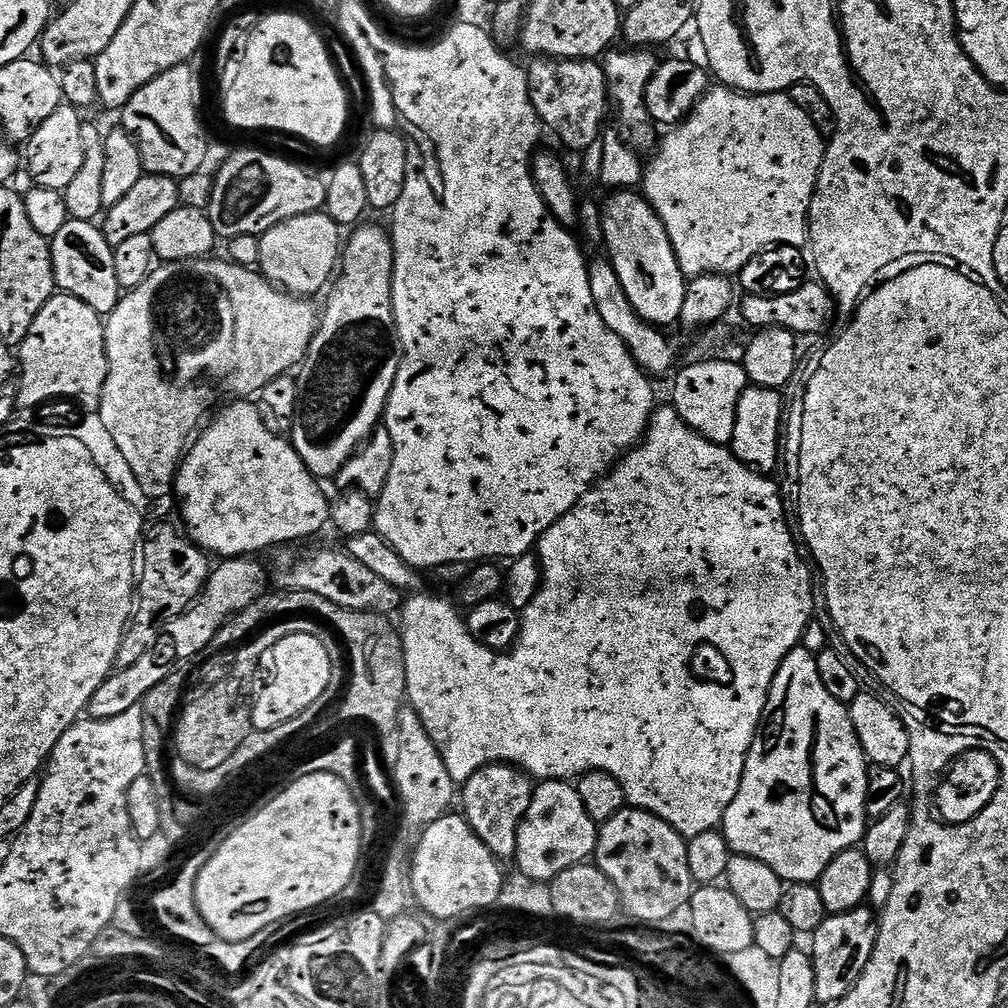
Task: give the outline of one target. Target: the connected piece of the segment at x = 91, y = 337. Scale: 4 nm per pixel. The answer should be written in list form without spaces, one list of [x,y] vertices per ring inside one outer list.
[[[57,294],[38,310],[30,334],[18,346],[18,396],[21,401],[37,396],[58,400],[77,400],[84,410],[100,407],[100,395],[108,373],[105,321],[86,302],[73,296]]]

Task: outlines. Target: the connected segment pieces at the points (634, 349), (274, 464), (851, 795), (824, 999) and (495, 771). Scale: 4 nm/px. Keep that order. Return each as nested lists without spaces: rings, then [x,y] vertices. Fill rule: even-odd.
[[[607,259],[592,260],[588,265],[590,278],[590,294],[594,294],[594,306],[598,306],[598,314],[602,314],[602,322],[622,338],[622,342],[636,359],[636,365],[649,377],[664,376],[673,371],[672,363],[676,360],[676,348],[663,336],[661,329],[654,324],[648,324],[630,306],[630,298],[626,298],[626,290],[622,290],[622,282],[618,282],[618,274]]]
[[[236,403],[240,404],[232,404],[216,417],[213,415],[212,425],[195,437],[196,445],[194,440],[181,459],[174,485],[174,497],[180,503],[180,516],[184,519],[187,535],[205,552],[217,552],[220,558],[251,557],[275,544],[304,540],[322,531],[324,524],[326,528],[330,520],[330,500],[320,489],[321,481],[305,466],[291,443],[285,437],[283,440],[279,431],[268,428],[266,422],[262,422],[255,403]]]
[[[801,646],[790,650],[790,654],[786,654],[782,666],[778,666],[778,674],[770,686],[770,694],[756,731],[756,737],[748,751],[742,782],[738,786],[738,794],[734,798],[734,802],[730,802],[722,825],[728,847],[735,855],[758,858],[758,862],[766,862],[766,866],[770,866],[770,870],[774,870],[774,874],[778,874],[780,879],[788,884],[816,884],[821,874],[826,870],[826,866],[830,866],[830,862],[834,862],[834,858],[838,858],[838,854],[857,847],[863,841],[866,825],[870,820],[867,814],[867,784],[870,765],[858,742],[858,734],[854,730],[849,705],[838,702],[838,698],[833,698],[826,691],[826,685],[822,682],[822,677],[818,675],[816,656],[813,653],[808,653],[806,648]]]
[[[861,906],[849,912],[829,914],[822,922],[822,926],[818,926],[818,930],[811,933],[812,948],[810,947],[810,955],[814,962],[814,994],[816,995],[817,1005],[835,1006],[839,1000],[846,998],[846,994],[850,994],[850,990],[858,982],[862,970],[866,970],[866,962],[870,962],[870,958],[874,954],[877,931],[877,913],[872,913],[868,906]]]
[[[487,764],[462,785],[464,809],[462,815],[478,838],[501,862],[511,861],[516,855],[518,826],[530,810],[534,781],[526,772],[513,768],[511,764]]]

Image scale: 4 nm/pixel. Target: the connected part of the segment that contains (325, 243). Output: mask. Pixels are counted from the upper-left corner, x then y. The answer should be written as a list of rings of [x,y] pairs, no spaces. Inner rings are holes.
[[[323,211],[290,218],[260,237],[259,271],[273,285],[297,298],[312,298],[308,296],[323,293],[329,287],[342,256],[340,232],[341,225],[335,224]]]

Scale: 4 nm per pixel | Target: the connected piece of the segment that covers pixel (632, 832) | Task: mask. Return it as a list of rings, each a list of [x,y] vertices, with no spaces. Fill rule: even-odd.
[[[626,806],[599,829],[594,853],[596,867],[614,882],[620,906],[644,926],[660,926],[679,908],[689,907],[694,891],[688,840],[674,826],[646,810]]]

